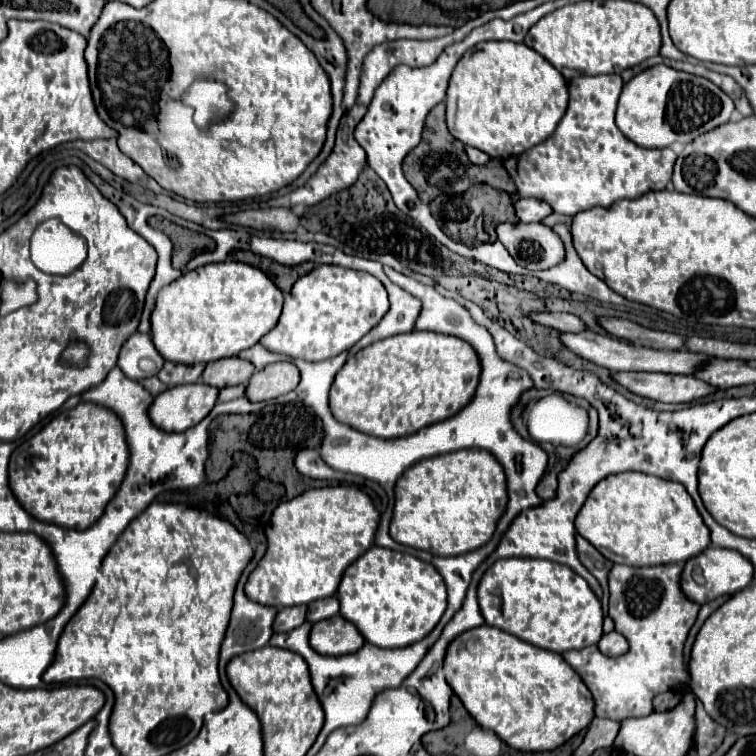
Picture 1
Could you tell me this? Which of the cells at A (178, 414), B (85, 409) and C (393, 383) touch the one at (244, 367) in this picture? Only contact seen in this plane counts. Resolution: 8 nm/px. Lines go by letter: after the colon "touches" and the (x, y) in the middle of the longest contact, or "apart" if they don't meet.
A: touches (209, 384)
B: apart
C: apart

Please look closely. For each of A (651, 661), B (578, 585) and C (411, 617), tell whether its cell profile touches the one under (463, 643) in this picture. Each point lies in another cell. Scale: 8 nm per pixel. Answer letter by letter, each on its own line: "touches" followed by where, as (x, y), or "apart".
A: touches (582, 682)
B: touches (522, 639)
C: apart

